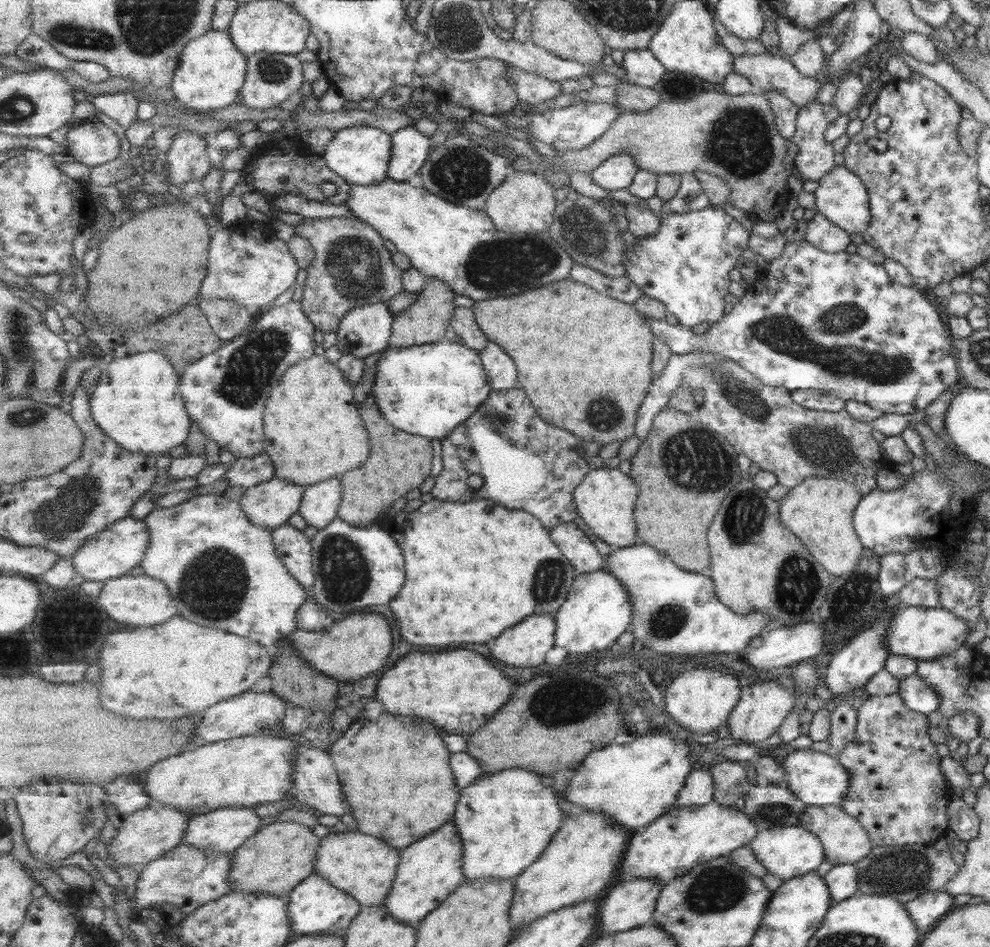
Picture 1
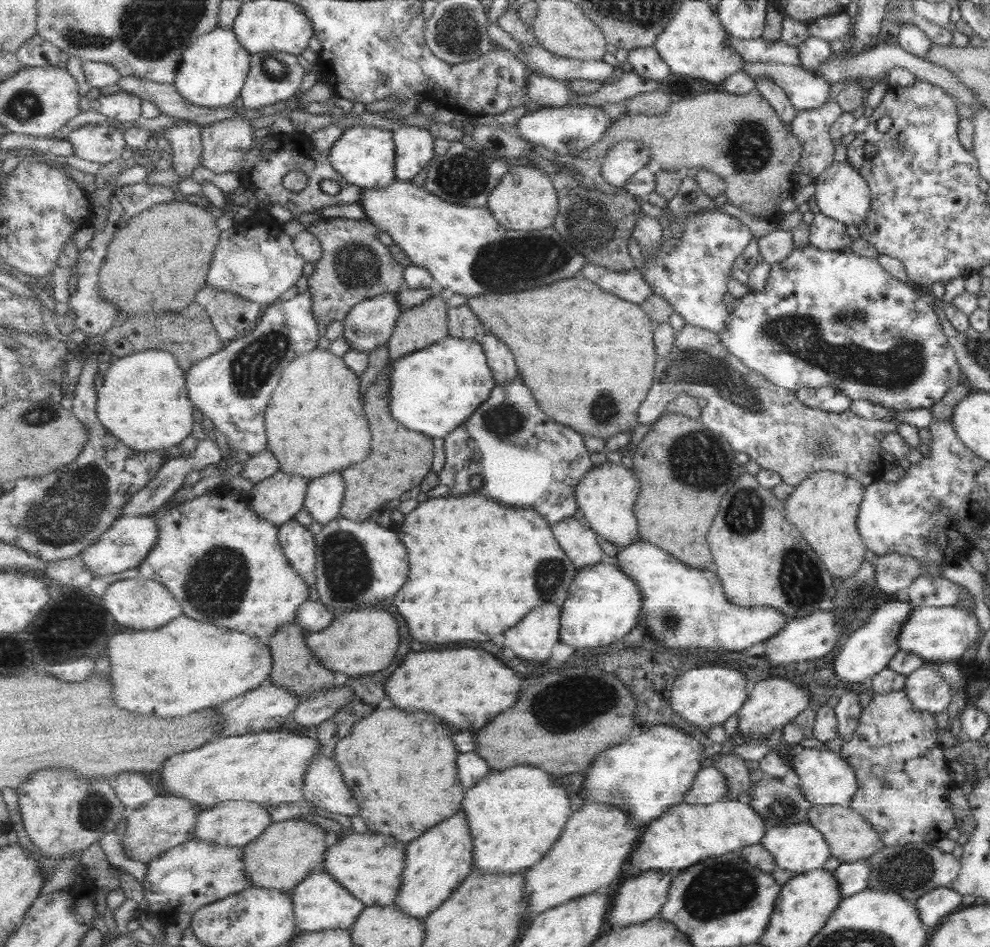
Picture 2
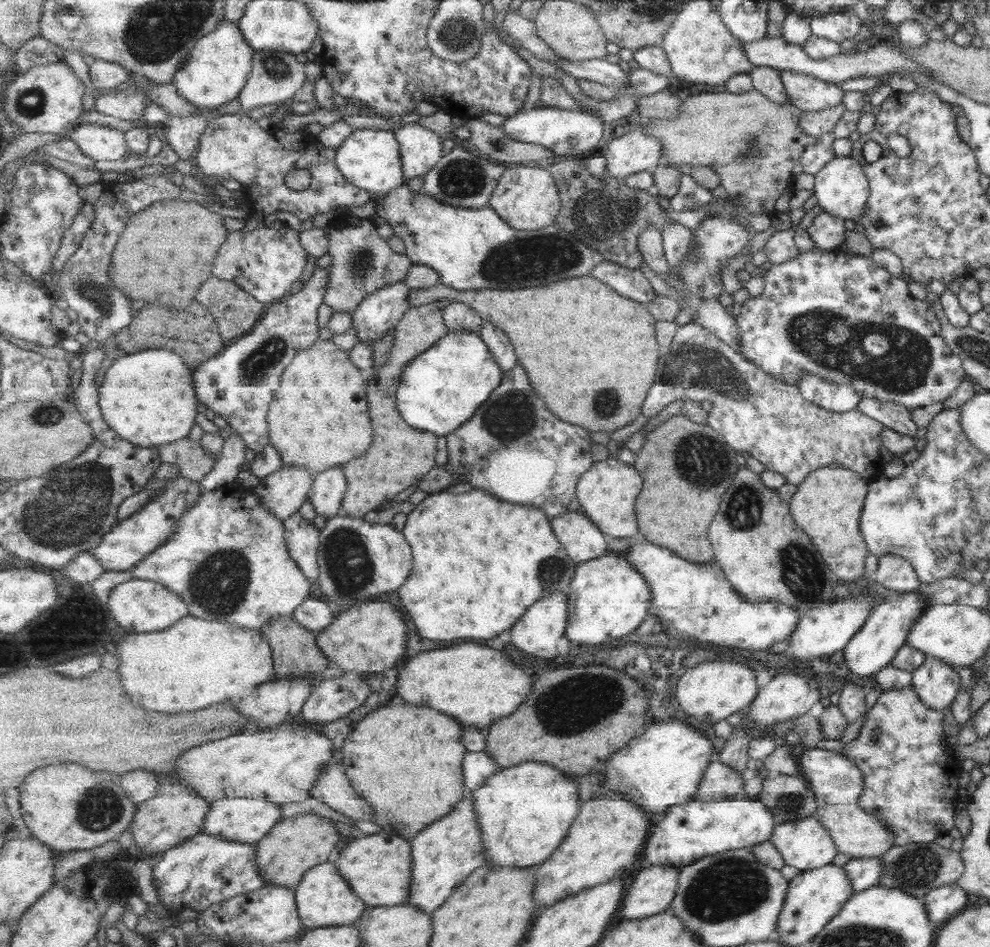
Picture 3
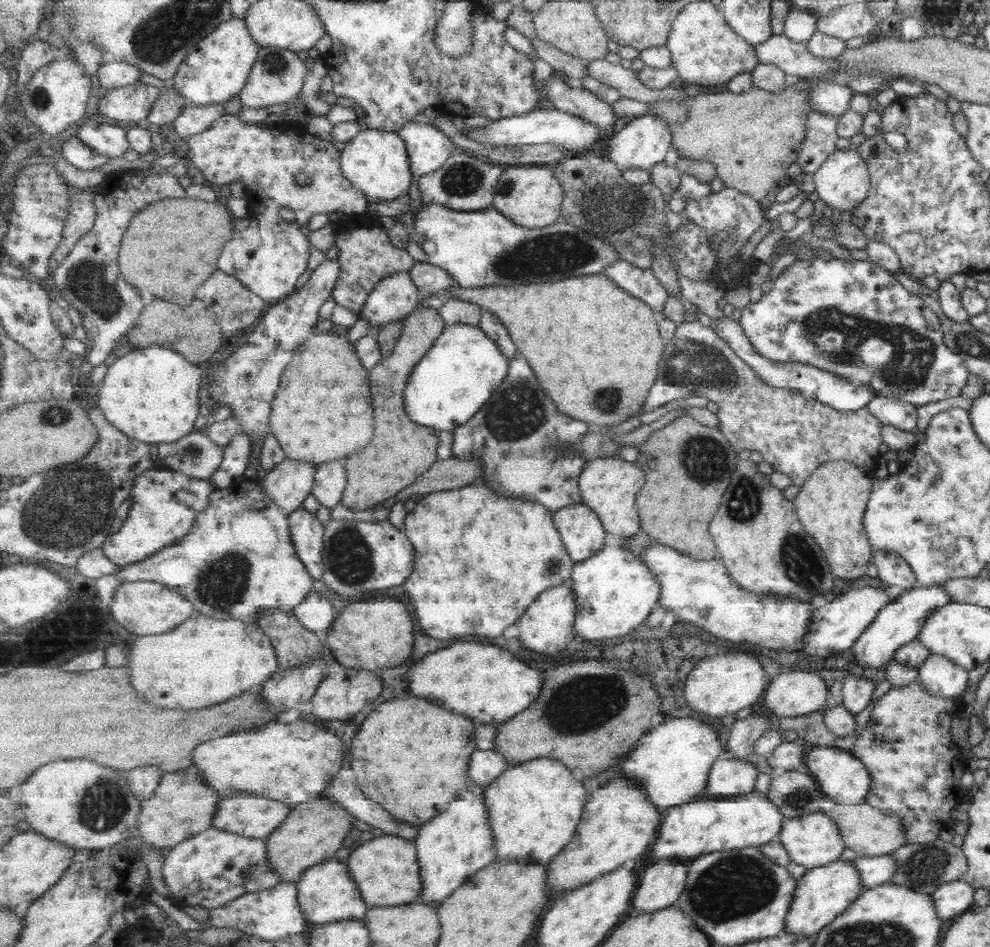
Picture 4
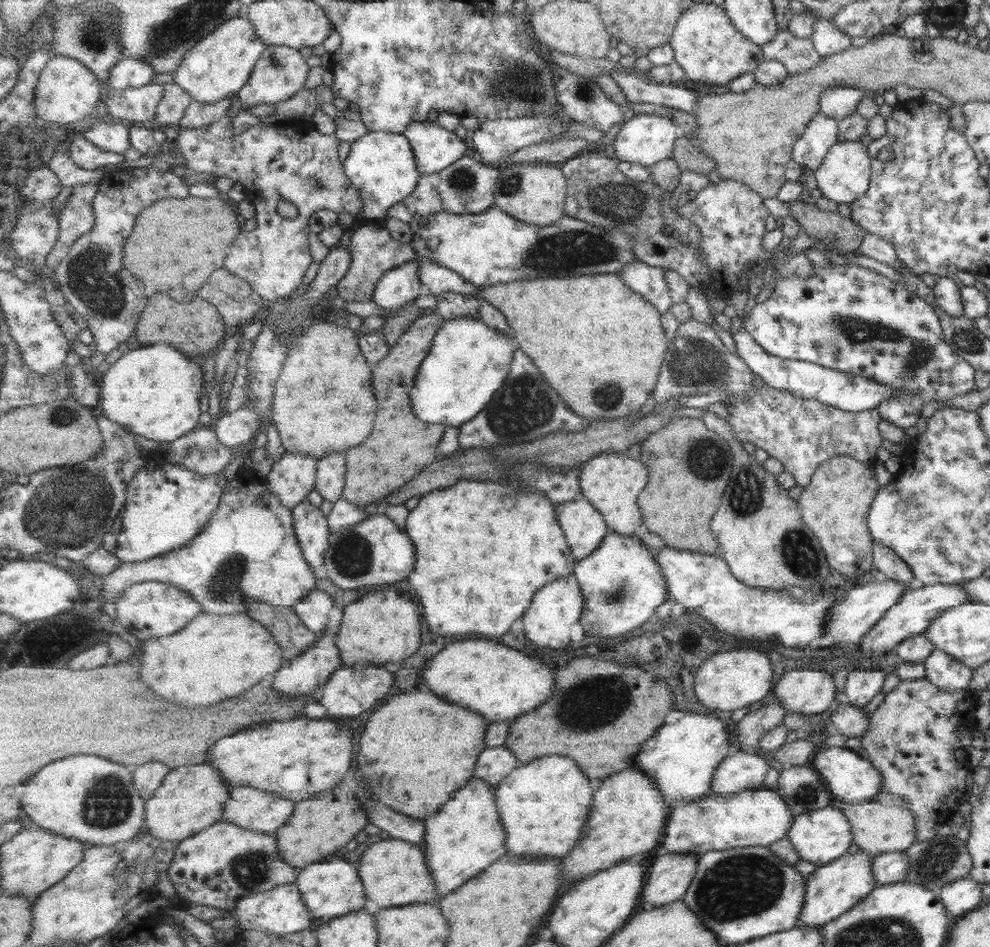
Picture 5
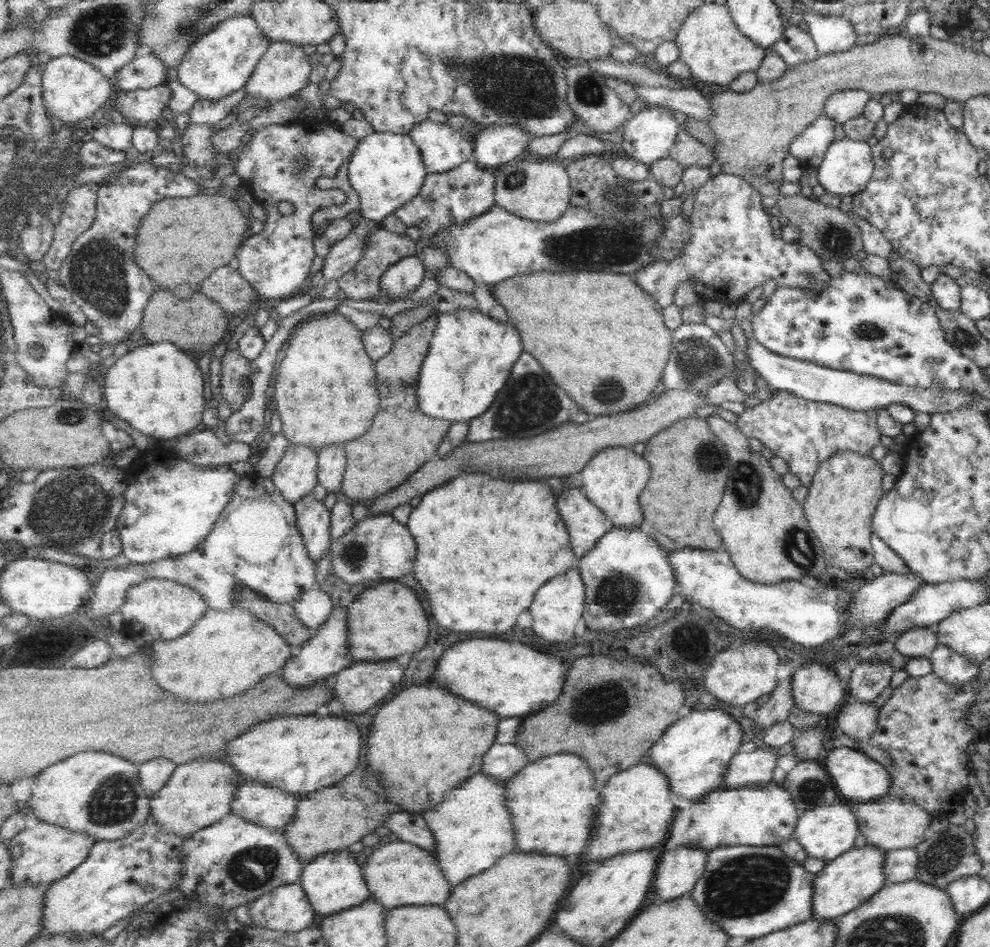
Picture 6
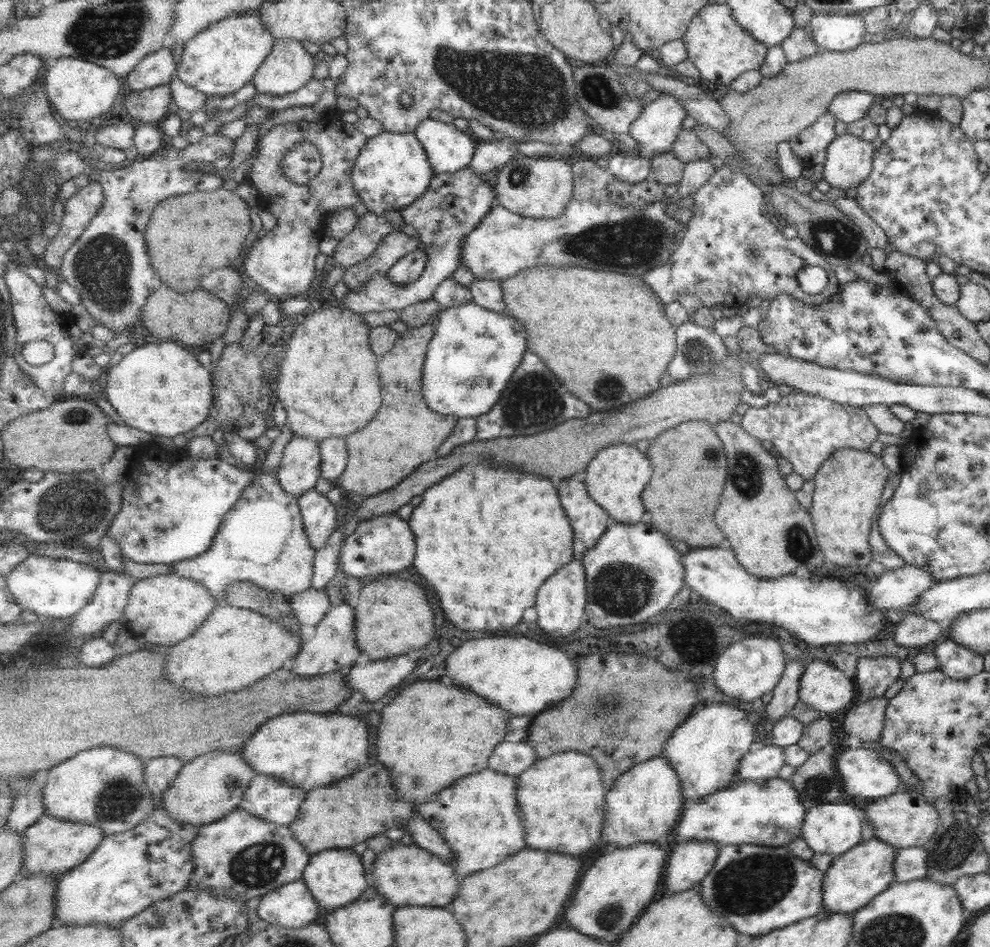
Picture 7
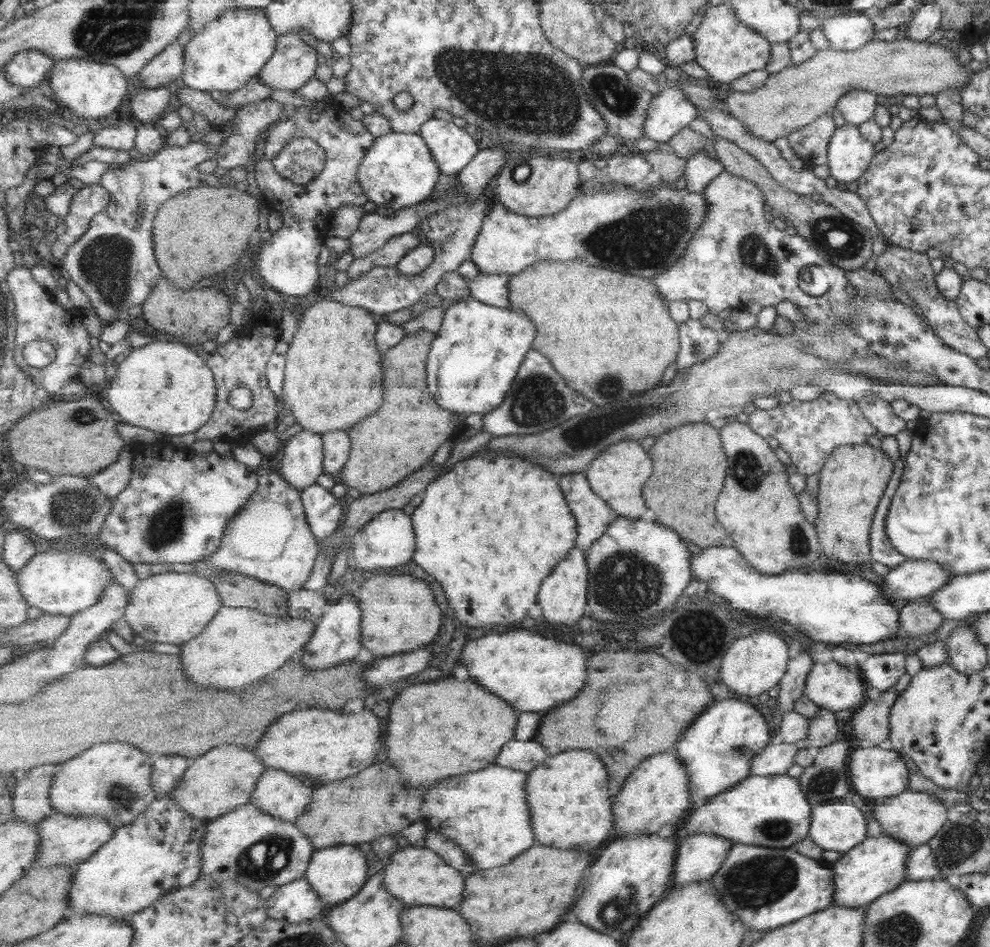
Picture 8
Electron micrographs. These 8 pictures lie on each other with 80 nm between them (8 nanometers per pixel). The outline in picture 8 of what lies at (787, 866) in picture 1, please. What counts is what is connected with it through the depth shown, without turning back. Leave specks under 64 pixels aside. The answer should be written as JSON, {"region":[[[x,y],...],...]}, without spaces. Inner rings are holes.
{"region":[[[835,798],[810,808],[808,837],[823,851],[847,853],[865,837],[865,817],[848,799]]]}

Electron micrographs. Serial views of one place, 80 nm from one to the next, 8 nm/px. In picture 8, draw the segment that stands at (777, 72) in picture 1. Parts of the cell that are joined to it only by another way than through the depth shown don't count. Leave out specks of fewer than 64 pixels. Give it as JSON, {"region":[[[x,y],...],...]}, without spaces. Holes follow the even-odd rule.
{"region":[[[852,90],[836,99],[833,110],[841,114],[845,123],[858,125],[872,119],[874,108],[881,101],[869,91]]]}

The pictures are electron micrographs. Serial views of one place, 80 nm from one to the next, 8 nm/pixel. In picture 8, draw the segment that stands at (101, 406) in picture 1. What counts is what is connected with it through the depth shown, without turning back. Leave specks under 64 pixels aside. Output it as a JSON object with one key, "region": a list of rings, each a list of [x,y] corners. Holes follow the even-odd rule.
{"region":[[[179,340],[153,342],[133,349],[117,366],[107,398],[116,417],[157,434],[179,436],[197,432],[216,410],[216,376],[195,348]]]}

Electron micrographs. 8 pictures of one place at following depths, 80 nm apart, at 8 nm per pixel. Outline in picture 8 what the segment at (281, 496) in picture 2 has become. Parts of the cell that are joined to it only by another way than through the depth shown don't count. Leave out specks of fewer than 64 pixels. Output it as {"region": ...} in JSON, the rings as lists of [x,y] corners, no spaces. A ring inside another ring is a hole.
{"region":[[[303,429],[287,440],[280,474],[302,492],[324,474],[324,458],[322,434]]]}

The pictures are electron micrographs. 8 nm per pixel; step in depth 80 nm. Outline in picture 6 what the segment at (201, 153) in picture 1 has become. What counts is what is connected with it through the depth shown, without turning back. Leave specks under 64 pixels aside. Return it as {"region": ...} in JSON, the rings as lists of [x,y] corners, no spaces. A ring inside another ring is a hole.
{"region":[[[246,88],[231,93],[219,100],[199,99],[191,109],[191,122],[201,125],[217,124],[231,110],[239,107],[246,98]]]}

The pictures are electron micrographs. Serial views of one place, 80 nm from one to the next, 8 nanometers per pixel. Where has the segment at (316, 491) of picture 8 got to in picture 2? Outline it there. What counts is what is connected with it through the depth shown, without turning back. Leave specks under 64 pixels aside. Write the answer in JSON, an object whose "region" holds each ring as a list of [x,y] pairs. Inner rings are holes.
{"region":[[[297,520],[280,526],[280,543],[285,556],[310,586],[315,586],[317,566],[316,535]]]}

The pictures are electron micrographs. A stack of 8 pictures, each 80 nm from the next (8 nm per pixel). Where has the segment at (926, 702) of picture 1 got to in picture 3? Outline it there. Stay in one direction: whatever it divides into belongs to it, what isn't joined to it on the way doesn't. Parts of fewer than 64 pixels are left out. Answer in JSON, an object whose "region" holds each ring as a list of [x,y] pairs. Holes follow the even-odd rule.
{"region":[[[925,656],[923,662],[912,670],[910,688],[918,700],[933,710],[946,710],[958,692],[957,668],[938,658]]]}

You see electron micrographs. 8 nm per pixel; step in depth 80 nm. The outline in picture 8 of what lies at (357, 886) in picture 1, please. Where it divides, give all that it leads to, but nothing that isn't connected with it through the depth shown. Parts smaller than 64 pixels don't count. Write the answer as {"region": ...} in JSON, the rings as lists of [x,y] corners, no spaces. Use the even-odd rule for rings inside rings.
{"region":[[[403,844],[402,849],[395,852],[391,860],[385,862],[381,871],[384,871],[384,883],[388,891],[407,906],[431,905],[455,909],[464,901],[465,874],[429,848]]]}

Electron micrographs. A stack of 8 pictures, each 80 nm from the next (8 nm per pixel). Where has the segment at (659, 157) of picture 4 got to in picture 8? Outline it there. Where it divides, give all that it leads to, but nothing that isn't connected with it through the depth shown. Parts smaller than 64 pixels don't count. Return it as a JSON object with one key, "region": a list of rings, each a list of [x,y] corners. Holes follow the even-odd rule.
{"region":[[[678,81],[668,82],[661,92],[655,92],[648,117],[644,124],[644,136],[668,144],[674,134],[689,127],[698,118],[699,107],[680,88]]]}

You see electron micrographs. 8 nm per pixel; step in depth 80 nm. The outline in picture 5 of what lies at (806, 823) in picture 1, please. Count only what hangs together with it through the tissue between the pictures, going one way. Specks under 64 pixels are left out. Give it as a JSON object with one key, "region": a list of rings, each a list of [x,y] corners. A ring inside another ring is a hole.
{"region":[[[868,800],[866,803],[856,803],[851,806],[843,802],[835,802],[842,816],[850,824],[852,843],[858,851],[865,855],[904,851],[915,842],[914,816],[900,806],[885,806]]]}

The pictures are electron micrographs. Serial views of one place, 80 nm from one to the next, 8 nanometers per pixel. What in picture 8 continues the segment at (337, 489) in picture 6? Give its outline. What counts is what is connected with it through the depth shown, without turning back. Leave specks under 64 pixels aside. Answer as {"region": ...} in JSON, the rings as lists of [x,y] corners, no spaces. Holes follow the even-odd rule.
{"region":[[[328,432],[322,435],[324,438],[324,474],[334,478],[344,469],[349,452],[351,452],[351,440],[347,432]]]}

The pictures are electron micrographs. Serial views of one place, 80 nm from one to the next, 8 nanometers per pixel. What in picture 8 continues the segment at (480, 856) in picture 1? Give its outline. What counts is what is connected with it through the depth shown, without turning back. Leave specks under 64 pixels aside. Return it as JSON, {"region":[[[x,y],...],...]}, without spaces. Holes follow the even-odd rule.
{"region":[[[574,749],[549,757],[529,774],[528,803],[532,807],[532,827],[535,830],[537,844],[559,849],[590,851],[601,846],[614,831],[612,811],[611,776],[608,767],[600,756],[589,750]]]}

